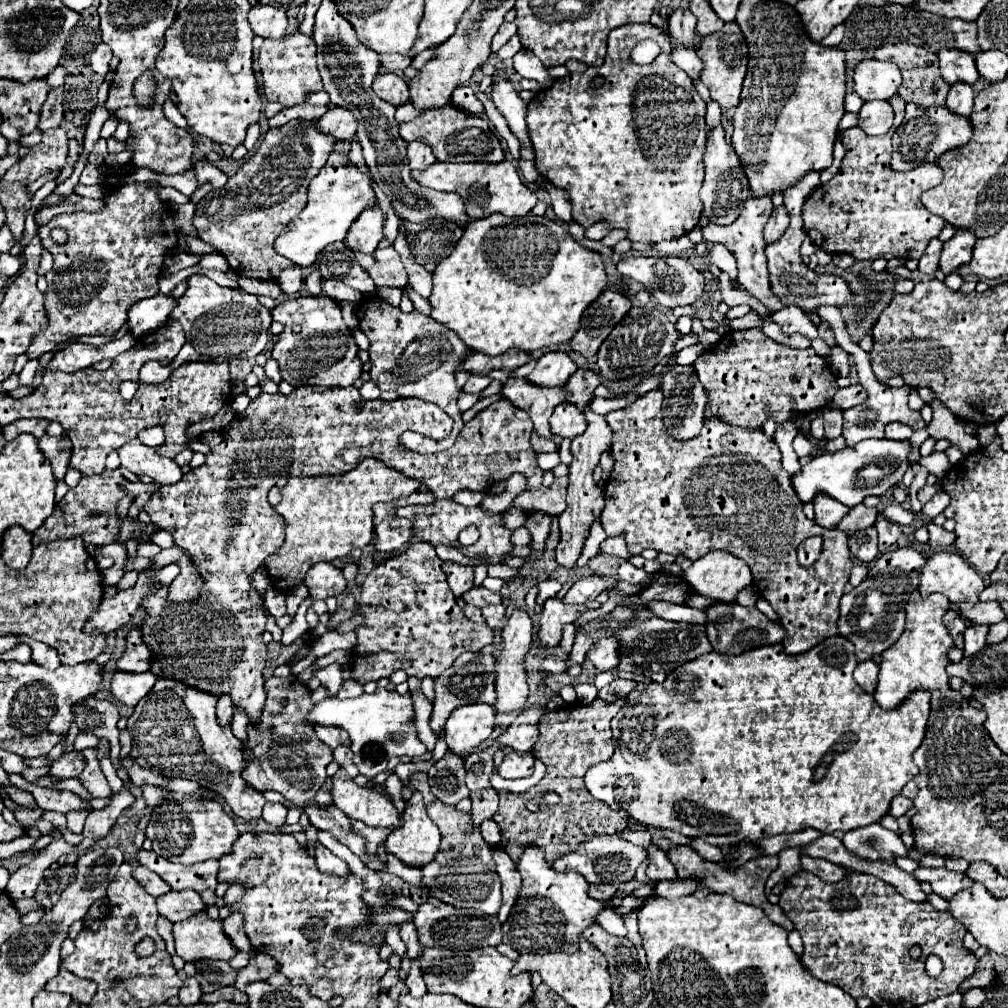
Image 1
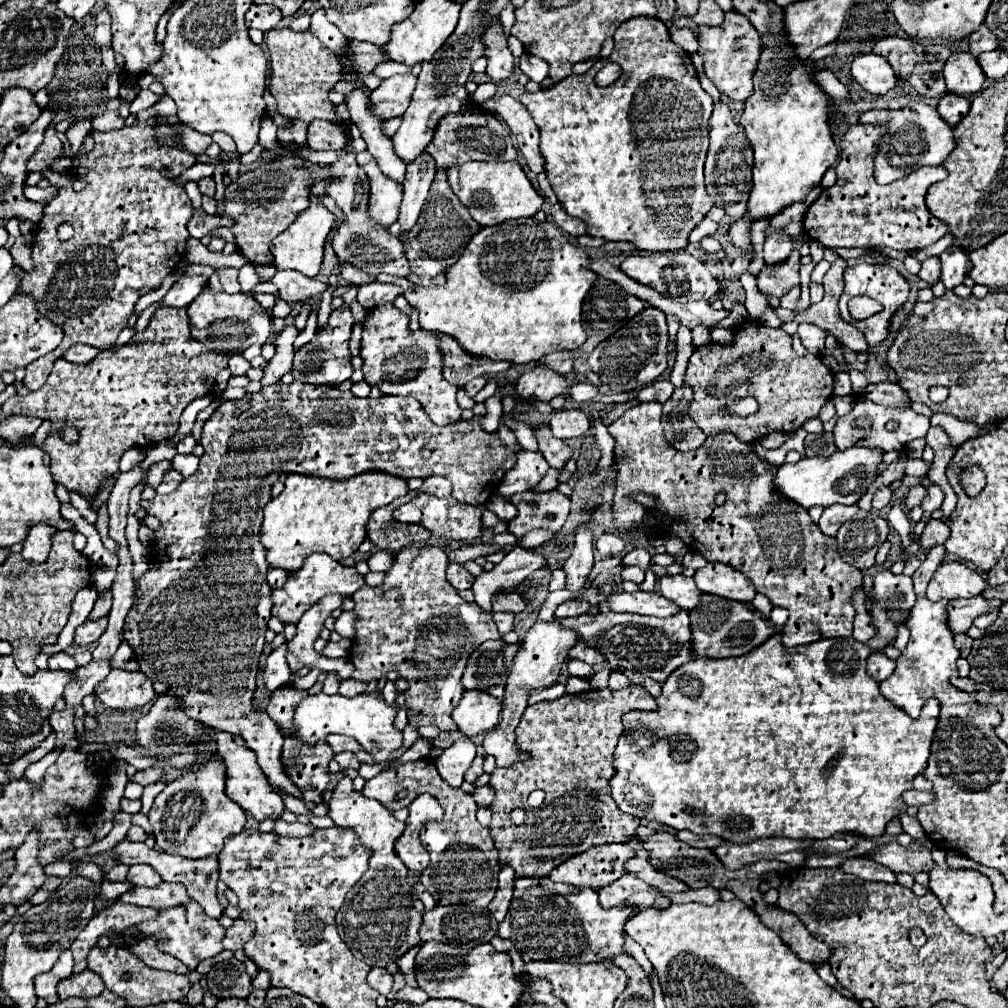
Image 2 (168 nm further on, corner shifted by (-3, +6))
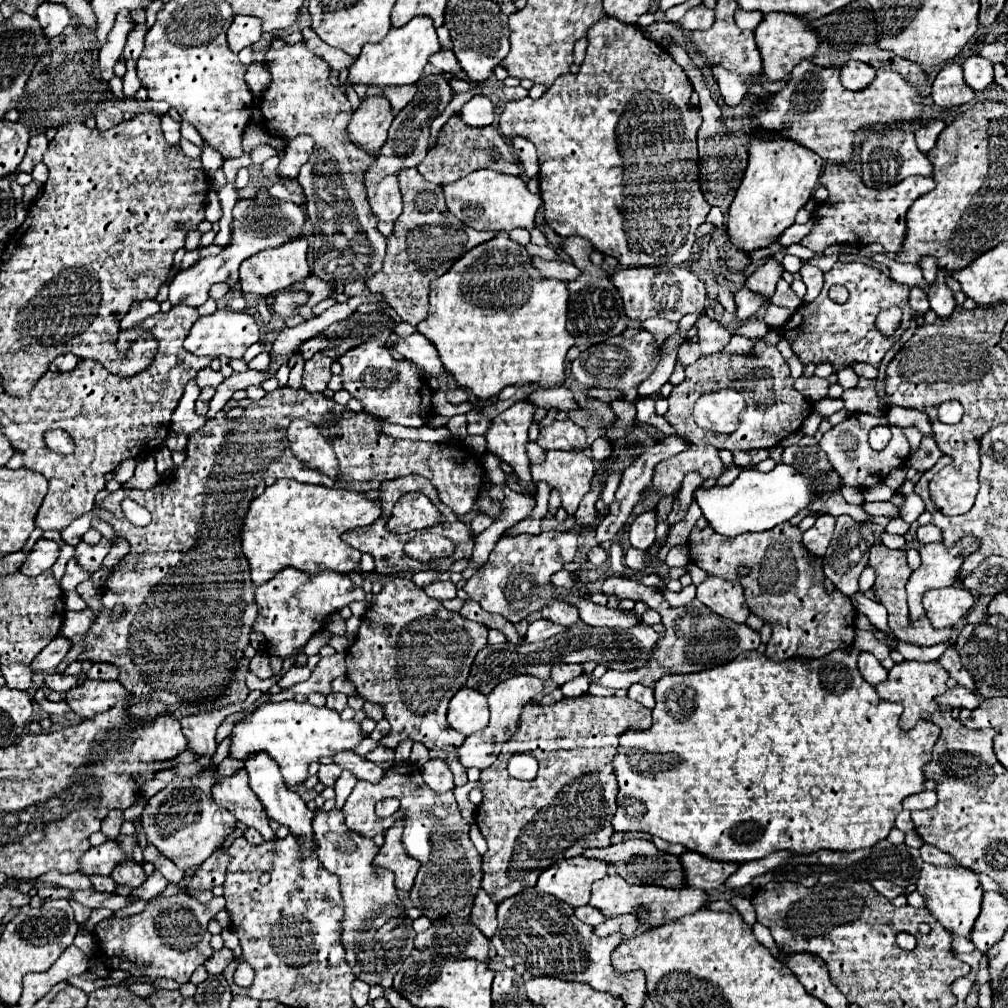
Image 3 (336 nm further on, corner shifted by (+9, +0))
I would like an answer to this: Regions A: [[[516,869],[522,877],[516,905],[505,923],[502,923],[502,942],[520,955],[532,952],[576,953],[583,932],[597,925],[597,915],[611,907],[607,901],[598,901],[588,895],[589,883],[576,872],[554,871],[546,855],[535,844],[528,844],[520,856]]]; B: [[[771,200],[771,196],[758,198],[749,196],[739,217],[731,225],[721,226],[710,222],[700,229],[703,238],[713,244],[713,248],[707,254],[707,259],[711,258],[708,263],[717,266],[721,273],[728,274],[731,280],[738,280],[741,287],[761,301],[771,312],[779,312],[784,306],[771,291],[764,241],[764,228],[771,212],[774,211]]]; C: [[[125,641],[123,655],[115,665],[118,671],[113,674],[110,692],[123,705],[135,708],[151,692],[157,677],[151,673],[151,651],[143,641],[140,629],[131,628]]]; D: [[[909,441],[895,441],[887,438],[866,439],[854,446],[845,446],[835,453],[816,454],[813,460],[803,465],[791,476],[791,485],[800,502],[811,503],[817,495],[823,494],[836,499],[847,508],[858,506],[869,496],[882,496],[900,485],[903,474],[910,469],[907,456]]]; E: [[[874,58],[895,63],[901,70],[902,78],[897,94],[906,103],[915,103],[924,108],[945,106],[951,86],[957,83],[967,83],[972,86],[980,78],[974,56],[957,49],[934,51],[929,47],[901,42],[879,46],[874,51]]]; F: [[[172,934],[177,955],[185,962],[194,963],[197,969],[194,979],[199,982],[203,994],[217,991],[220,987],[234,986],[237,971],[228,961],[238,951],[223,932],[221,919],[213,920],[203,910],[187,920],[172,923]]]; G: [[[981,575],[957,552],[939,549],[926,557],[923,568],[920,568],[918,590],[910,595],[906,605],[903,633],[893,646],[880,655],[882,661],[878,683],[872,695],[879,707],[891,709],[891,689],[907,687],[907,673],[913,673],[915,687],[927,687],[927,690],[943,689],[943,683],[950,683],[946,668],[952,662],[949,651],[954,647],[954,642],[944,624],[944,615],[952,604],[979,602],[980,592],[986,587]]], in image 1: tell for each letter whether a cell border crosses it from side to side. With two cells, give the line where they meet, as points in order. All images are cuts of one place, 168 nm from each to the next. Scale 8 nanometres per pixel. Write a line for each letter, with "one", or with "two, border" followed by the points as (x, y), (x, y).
A: one
B: two, border (713, 244), (720, 242), (732, 254), (735, 259), (738, 279)
C: two, border (149, 670), (143, 672), (118, 671)
D: one
E: two, border (937, 51), (940, 76), (950, 86)
F: two, border (227, 961), (201, 959), (193, 962)
G: two, border (918, 590), (923, 597), (932, 593), (939, 593), (952, 603)

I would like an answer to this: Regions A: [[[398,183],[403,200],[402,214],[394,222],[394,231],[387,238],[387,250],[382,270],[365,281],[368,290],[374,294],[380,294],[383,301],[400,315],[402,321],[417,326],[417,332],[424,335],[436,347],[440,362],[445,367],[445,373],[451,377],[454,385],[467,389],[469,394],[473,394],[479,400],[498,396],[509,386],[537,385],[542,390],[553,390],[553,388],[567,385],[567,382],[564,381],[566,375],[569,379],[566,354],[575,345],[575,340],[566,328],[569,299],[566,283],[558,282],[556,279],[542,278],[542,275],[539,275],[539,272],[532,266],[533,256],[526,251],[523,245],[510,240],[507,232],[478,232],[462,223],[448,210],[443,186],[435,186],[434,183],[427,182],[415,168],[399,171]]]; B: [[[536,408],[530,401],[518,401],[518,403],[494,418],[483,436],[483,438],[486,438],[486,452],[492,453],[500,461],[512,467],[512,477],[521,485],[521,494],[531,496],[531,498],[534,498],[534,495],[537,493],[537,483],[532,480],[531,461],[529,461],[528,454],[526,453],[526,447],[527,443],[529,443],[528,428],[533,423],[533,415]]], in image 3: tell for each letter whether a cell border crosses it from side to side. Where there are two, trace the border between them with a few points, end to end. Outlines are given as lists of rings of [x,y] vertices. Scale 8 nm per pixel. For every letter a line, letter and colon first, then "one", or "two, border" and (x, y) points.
A: two, border (499, 232), (488, 241), (468, 250), (428, 285), (428, 314), (417, 326)
B: one

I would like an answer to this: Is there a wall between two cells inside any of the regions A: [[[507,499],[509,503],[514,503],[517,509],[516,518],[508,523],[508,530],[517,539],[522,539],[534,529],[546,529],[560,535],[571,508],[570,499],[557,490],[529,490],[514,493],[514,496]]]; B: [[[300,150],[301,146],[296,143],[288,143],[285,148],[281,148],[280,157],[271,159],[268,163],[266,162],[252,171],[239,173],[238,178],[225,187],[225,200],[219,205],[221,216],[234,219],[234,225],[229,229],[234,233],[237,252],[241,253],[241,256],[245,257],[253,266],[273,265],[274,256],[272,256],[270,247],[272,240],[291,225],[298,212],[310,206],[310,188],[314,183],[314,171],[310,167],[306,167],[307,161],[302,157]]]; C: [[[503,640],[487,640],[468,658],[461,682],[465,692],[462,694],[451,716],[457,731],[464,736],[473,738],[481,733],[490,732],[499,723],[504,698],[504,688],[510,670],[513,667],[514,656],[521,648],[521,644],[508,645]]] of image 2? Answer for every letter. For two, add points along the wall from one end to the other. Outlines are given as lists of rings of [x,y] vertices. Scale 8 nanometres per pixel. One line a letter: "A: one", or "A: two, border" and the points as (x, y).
A: one
B: one
C: two, border (465, 690), (475, 688), (479, 691), (488, 692), (500, 701)

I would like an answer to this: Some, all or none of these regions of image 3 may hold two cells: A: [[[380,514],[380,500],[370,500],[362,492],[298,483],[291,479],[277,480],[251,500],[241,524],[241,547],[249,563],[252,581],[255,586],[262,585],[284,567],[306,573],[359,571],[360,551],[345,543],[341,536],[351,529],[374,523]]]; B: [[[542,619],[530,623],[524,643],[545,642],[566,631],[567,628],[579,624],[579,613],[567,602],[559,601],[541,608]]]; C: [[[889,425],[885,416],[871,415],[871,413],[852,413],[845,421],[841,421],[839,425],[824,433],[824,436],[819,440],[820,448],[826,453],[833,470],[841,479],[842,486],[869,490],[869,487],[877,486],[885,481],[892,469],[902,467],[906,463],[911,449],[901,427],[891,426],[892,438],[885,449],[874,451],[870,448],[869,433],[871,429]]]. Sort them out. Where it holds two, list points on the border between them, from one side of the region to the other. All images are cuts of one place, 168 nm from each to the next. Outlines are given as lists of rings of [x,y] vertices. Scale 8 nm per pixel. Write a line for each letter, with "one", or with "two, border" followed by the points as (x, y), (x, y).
A: one
B: two, border (542, 618), (557, 625), (567, 627)
C: one

